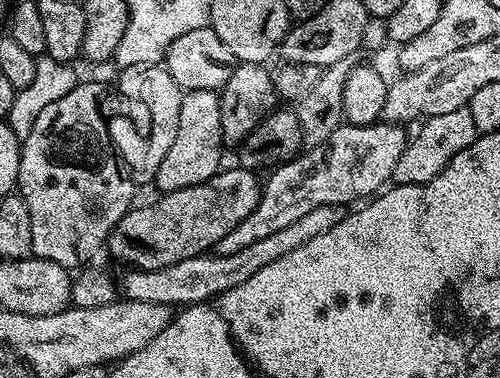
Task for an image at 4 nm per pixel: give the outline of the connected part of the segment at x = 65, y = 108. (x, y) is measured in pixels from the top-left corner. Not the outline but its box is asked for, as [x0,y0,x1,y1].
[16,82,136,270]

